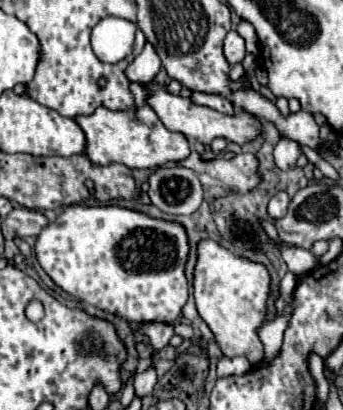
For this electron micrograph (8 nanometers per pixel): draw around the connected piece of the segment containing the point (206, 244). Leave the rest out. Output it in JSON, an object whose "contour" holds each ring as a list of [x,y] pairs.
{"contour":[[[213,239],[199,241],[193,269],[193,295],[201,319],[213,331],[225,357],[245,355],[251,363],[263,359],[263,345],[255,329],[265,321],[269,283],[269,273],[261,263],[241,259]]]}

